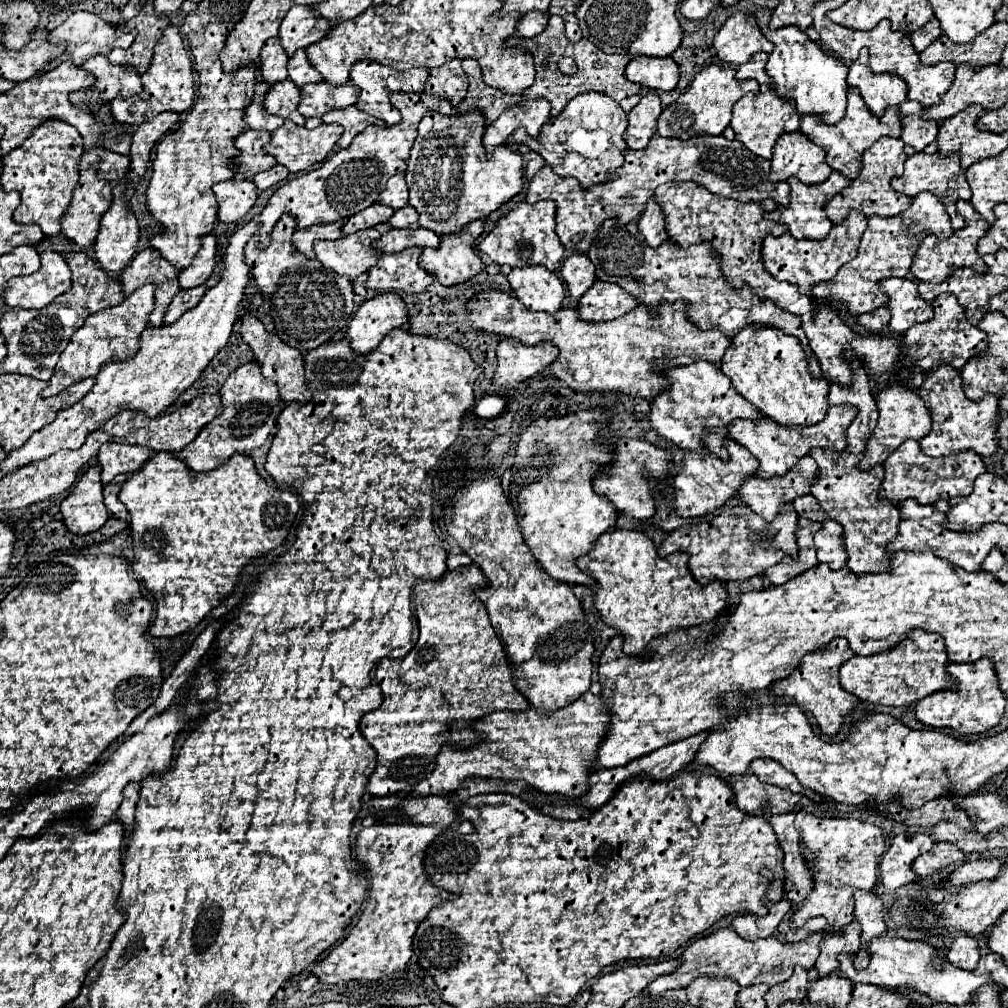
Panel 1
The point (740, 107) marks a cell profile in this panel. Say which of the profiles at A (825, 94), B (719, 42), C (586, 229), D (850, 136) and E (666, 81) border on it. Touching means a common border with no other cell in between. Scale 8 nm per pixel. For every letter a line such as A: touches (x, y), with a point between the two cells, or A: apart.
A: touches (788, 98)
B: apart
C: touches (751, 150)
D: touches (799, 121)
E: apart

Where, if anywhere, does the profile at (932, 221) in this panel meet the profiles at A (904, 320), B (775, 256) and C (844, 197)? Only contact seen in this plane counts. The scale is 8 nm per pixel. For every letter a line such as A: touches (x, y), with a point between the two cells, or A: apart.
A: touches (880, 288)
B: touches (845, 262)
C: touches (894, 215)

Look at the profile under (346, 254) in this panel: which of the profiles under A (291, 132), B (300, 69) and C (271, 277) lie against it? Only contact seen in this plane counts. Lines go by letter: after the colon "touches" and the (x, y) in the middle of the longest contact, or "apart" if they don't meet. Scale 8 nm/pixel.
A: apart
B: apart
C: touches (333, 270)

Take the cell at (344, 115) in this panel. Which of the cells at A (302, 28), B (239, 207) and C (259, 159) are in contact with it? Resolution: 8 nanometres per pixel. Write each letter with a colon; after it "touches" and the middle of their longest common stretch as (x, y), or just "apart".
A: apart
B: apart
C: apart

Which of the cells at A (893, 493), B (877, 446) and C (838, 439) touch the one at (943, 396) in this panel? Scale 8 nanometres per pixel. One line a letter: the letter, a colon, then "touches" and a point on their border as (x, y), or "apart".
A: touches (947, 454)
B: touches (929, 413)
C: apart

